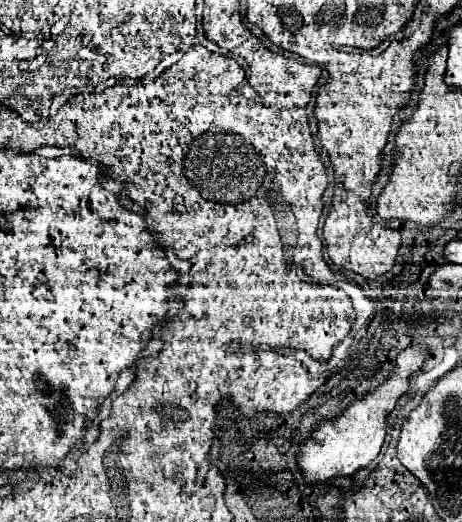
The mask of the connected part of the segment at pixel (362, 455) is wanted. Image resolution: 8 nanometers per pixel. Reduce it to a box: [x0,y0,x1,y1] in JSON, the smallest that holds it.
[299,345,431,483]

